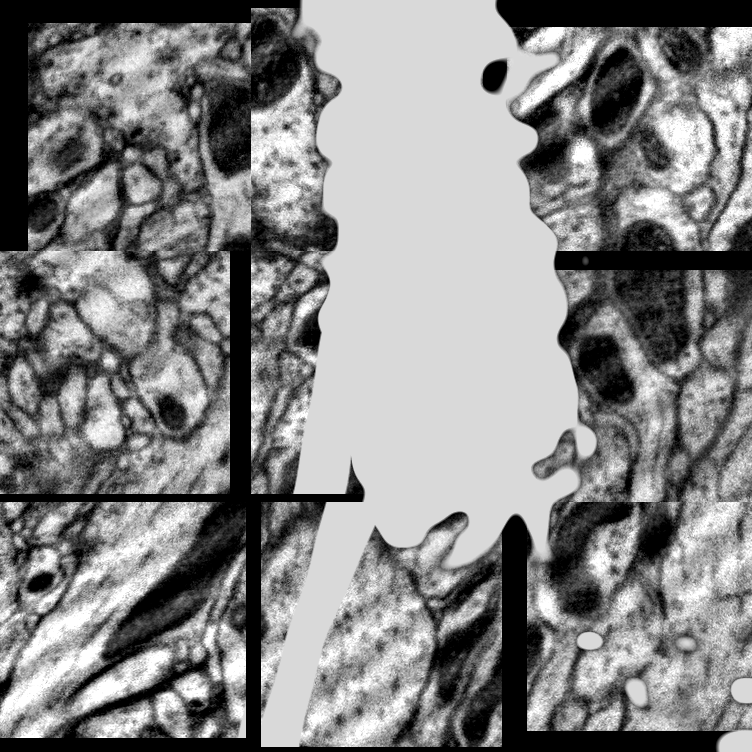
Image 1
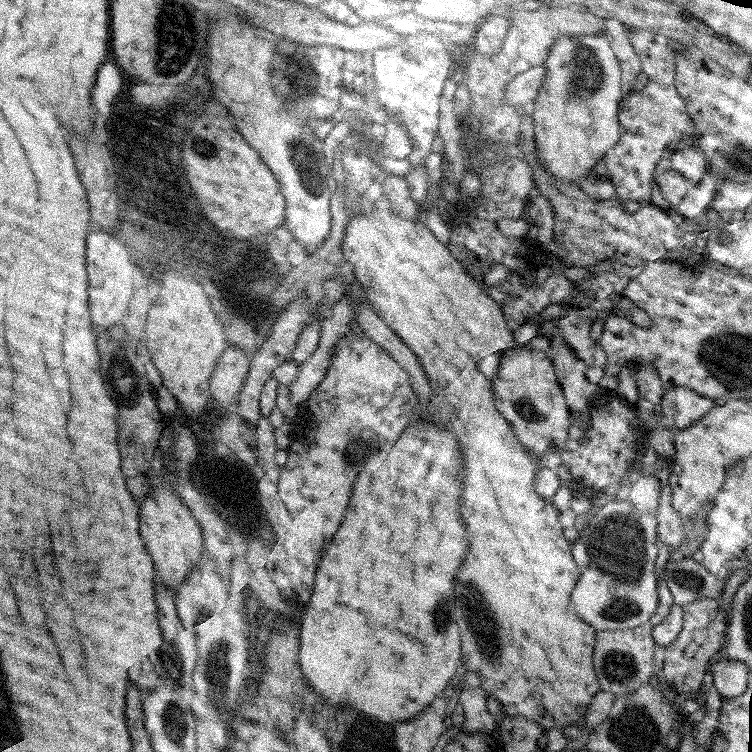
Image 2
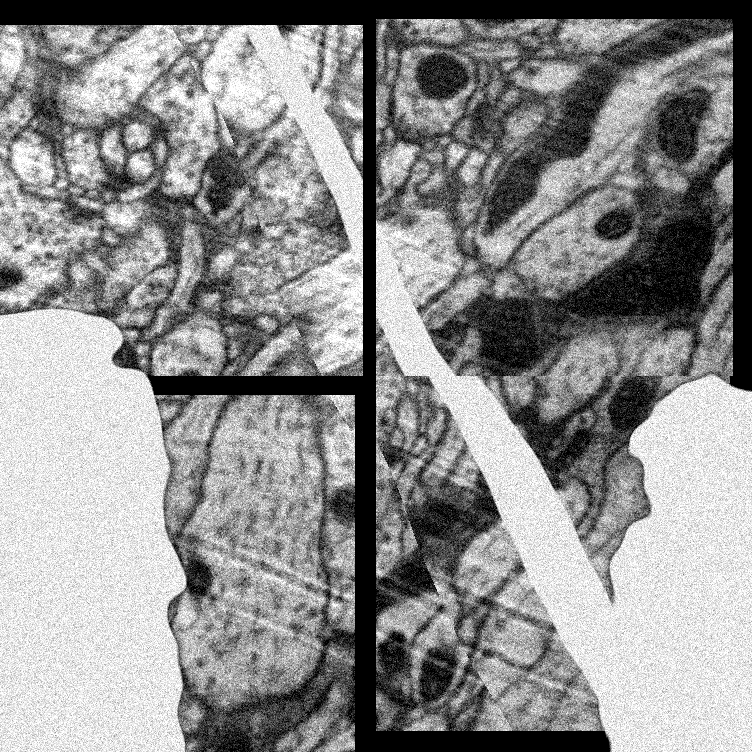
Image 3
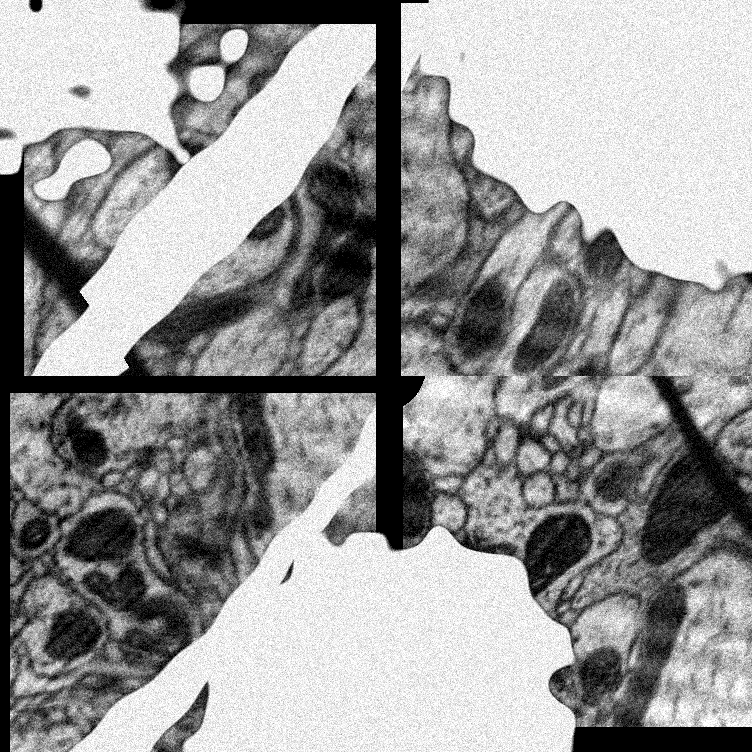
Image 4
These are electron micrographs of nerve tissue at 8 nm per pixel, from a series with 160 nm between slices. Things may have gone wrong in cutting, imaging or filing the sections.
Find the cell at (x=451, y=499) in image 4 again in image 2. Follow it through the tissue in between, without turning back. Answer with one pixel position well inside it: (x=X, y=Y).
(x=738, y=242)

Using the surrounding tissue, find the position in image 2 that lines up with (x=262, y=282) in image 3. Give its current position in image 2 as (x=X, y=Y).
(x=520, y=249)

